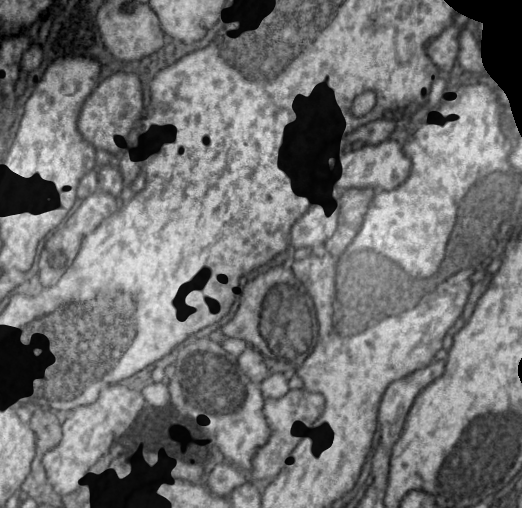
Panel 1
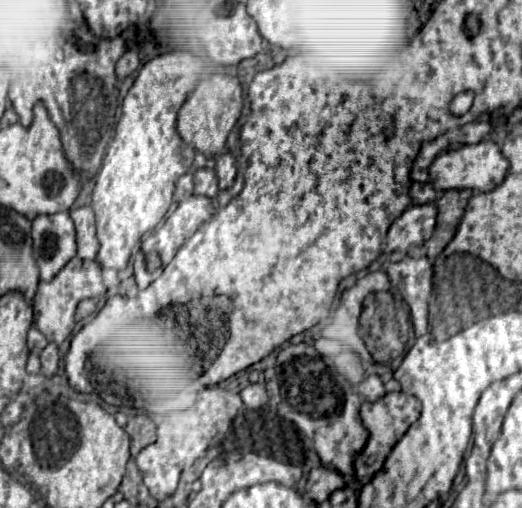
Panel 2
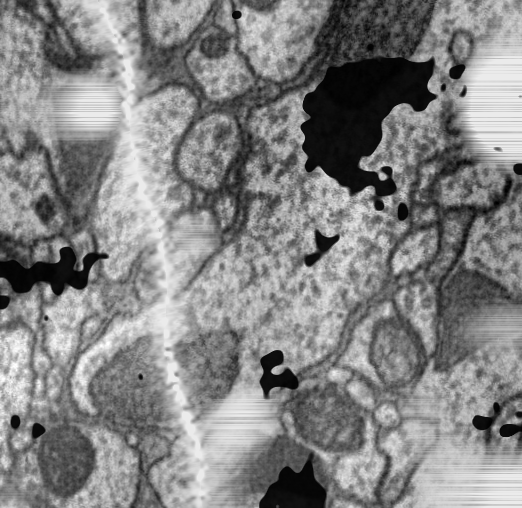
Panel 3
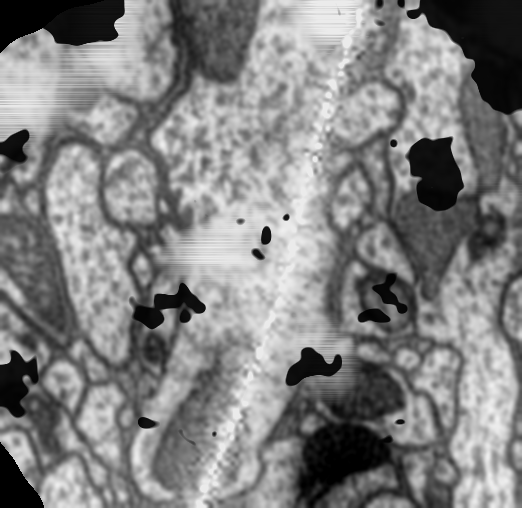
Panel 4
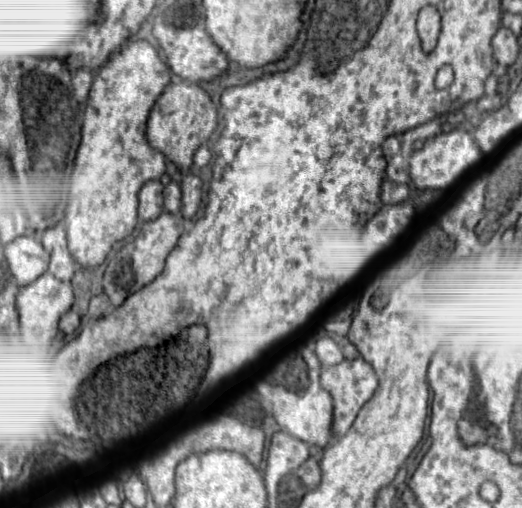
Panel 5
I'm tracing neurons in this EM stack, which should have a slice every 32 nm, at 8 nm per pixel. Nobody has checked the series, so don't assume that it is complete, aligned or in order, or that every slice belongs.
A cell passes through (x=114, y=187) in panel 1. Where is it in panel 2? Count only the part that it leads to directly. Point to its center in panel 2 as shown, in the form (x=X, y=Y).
(x=204, y=181)

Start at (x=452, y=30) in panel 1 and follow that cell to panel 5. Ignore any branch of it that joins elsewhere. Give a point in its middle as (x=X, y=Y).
(x=504, y=47)

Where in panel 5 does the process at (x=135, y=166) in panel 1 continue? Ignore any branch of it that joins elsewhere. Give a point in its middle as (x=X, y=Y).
(x=191, y=187)

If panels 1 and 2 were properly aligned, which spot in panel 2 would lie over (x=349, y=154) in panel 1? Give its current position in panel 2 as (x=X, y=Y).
(x=446, y=156)

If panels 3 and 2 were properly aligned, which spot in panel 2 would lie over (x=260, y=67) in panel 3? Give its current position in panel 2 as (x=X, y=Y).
(x=269, y=34)

